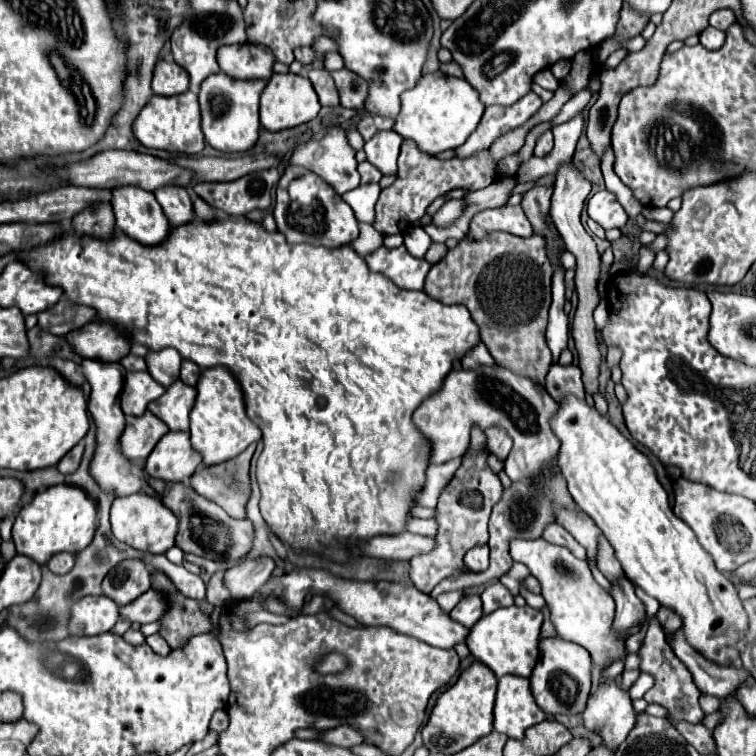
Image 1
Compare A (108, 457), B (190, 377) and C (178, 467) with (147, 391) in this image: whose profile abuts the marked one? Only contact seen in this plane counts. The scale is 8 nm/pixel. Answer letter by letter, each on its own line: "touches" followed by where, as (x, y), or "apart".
A: touches (119, 394)
B: apart
C: apart

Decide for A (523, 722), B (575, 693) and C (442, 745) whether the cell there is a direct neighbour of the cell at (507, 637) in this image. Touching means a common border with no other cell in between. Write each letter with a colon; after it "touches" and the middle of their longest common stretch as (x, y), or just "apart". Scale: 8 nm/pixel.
A: touches (515, 675)
B: touches (537, 660)
C: touches (488, 667)

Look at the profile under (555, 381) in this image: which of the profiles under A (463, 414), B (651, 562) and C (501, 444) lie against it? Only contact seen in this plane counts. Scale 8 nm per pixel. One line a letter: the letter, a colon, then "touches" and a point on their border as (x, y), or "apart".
A: touches (550, 394)
B: touches (573, 395)
C: apart

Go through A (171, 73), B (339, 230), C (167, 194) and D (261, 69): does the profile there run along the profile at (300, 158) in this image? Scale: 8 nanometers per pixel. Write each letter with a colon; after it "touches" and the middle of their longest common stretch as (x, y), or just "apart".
A: apart
B: touches (317, 175)
C: apart
D: apart

